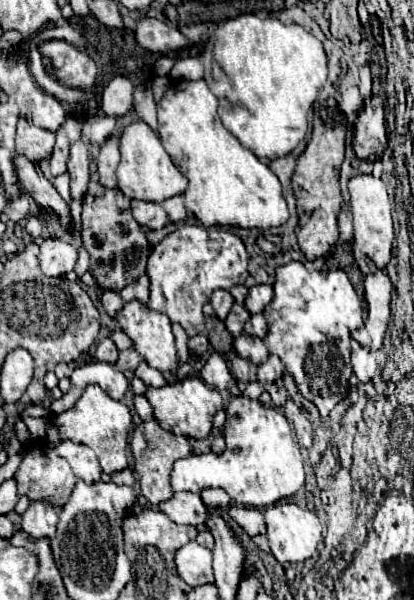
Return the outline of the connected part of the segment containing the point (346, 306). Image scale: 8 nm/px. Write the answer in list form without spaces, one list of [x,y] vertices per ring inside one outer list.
[[[289,262],[285,266],[277,268],[275,276],[275,296],[265,306],[263,316],[269,324],[269,332],[265,338],[265,344],[271,354],[277,354],[281,362],[285,364],[287,372],[295,378],[295,384],[299,392],[311,400],[321,416],[325,418],[337,402],[341,402],[349,392],[349,378],[353,374],[349,364],[351,354],[351,328],[363,326],[363,306],[359,296],[355,294],[351,280],[343,270],[329,270],[329,272],[309,272],[301,262]]]

